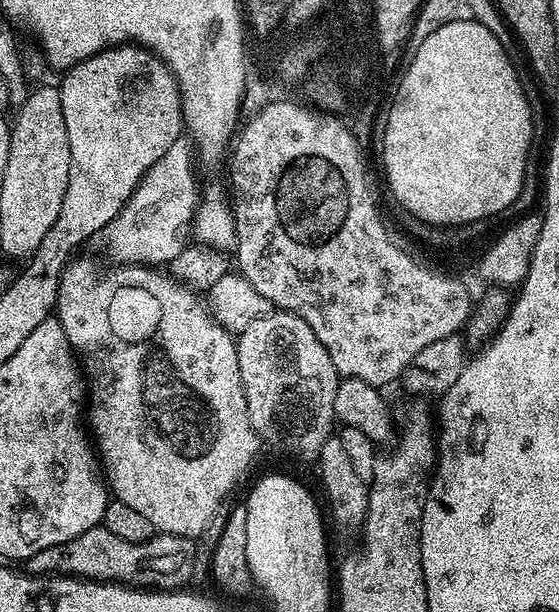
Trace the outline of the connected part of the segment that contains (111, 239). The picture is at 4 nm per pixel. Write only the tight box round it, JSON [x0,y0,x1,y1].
[99,142,202,266]

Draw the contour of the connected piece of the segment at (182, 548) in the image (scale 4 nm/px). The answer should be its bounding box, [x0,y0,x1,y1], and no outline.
[26,526,196,590]

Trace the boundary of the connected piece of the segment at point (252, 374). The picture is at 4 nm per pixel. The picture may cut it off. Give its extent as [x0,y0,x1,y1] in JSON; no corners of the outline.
[238,310,341,460]

